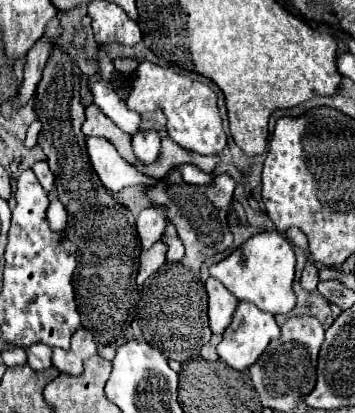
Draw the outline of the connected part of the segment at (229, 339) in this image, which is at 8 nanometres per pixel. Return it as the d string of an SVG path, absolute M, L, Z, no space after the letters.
M242 301L234 313L232 323L228 325L228 329L222 335L222 341L218 343L218 355L234 369L238 371L246 371L248 367L252 367L258 357L264 353L264 349L268 347L268 343L272 339L280 337L280 327L276 325L274 315L258 309L254 303L246 303Z

